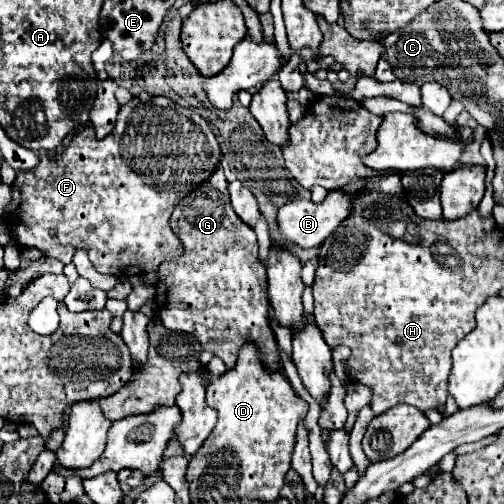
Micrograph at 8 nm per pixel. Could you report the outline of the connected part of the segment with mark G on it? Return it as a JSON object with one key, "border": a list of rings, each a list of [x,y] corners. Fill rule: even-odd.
{"border":[[[219,167],[209,181],[193,189],[173,211],[169,219],[171,229],[183,243],[183,253],[175,261],[163,261],[159,265],[157,283],[157,317],[171,331],[183,331],[197,337],[205,351],[213,351],[223,359],[227,369],[235,367],[239,349],[253,341],[261,353],[261,363],[267,371],[283,371],[277,341],[269,325],[269,299],[267,299],[267,271],[257,257],[257,237],[251,227],[247,227],[237,213],[231,209],[227,179]]]}

